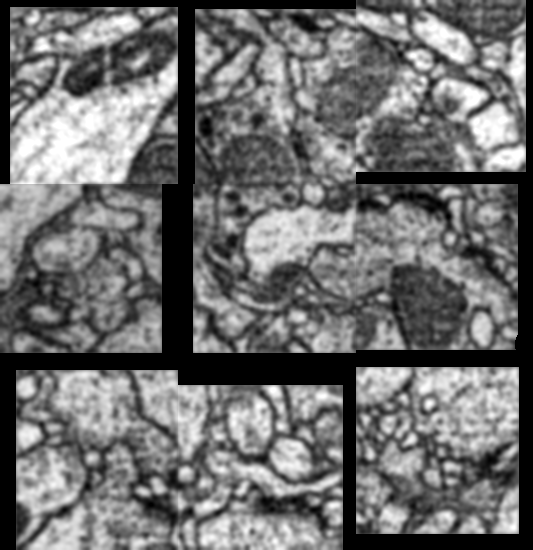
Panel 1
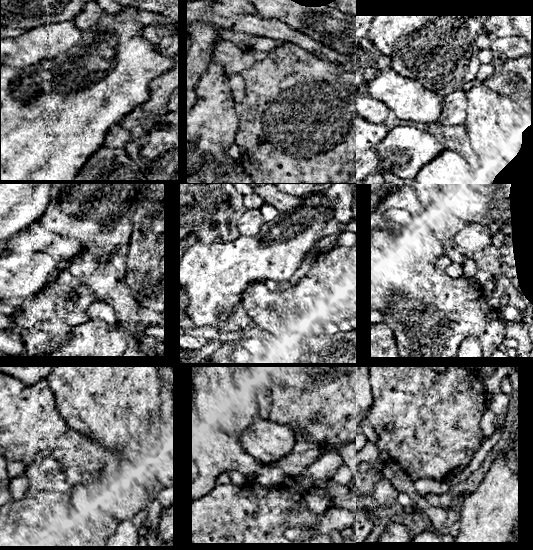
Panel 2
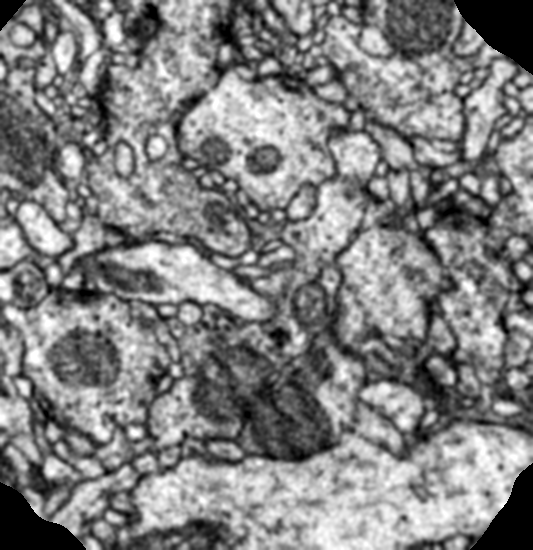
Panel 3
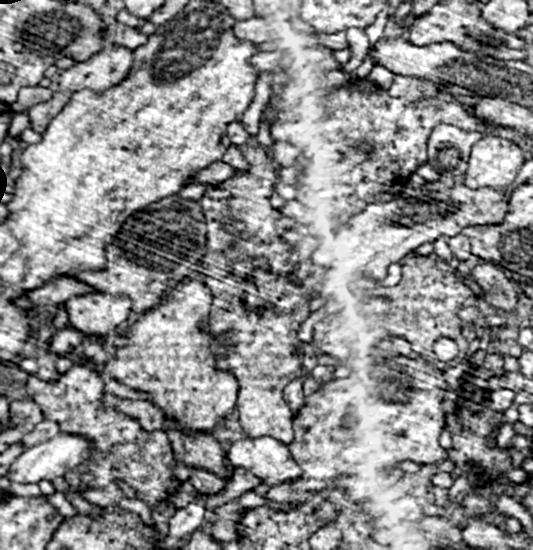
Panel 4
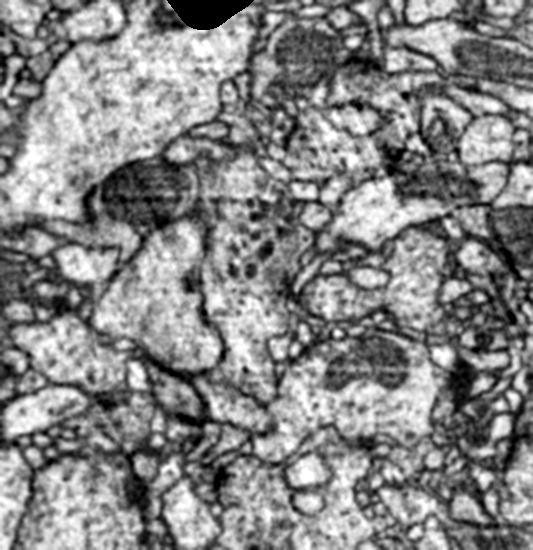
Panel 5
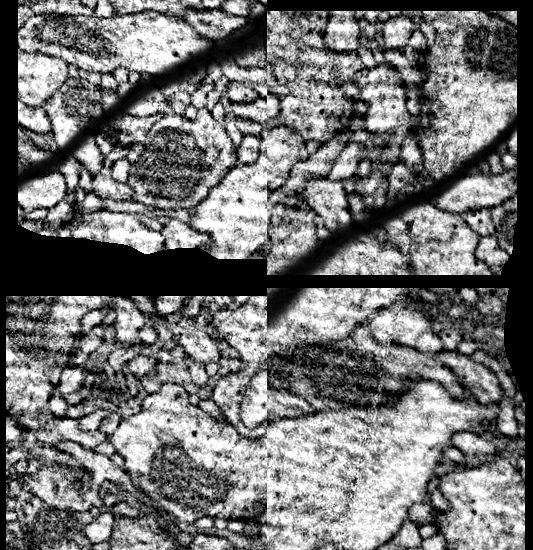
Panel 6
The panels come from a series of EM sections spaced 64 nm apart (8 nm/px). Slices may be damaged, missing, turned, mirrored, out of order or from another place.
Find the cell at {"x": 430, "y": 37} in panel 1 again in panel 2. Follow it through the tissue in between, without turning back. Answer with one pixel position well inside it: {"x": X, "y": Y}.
{"x": 411, "y": 102}

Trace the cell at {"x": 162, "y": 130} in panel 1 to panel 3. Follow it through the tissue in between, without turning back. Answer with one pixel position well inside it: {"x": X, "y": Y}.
{"x": 223, "y": 449}

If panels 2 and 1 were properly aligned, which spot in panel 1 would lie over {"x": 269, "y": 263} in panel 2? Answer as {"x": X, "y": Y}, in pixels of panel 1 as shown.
{"x": 335, "y": 226}

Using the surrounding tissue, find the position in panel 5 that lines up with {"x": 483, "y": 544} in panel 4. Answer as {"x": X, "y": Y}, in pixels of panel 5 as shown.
{"x": 467, "y": 524}

